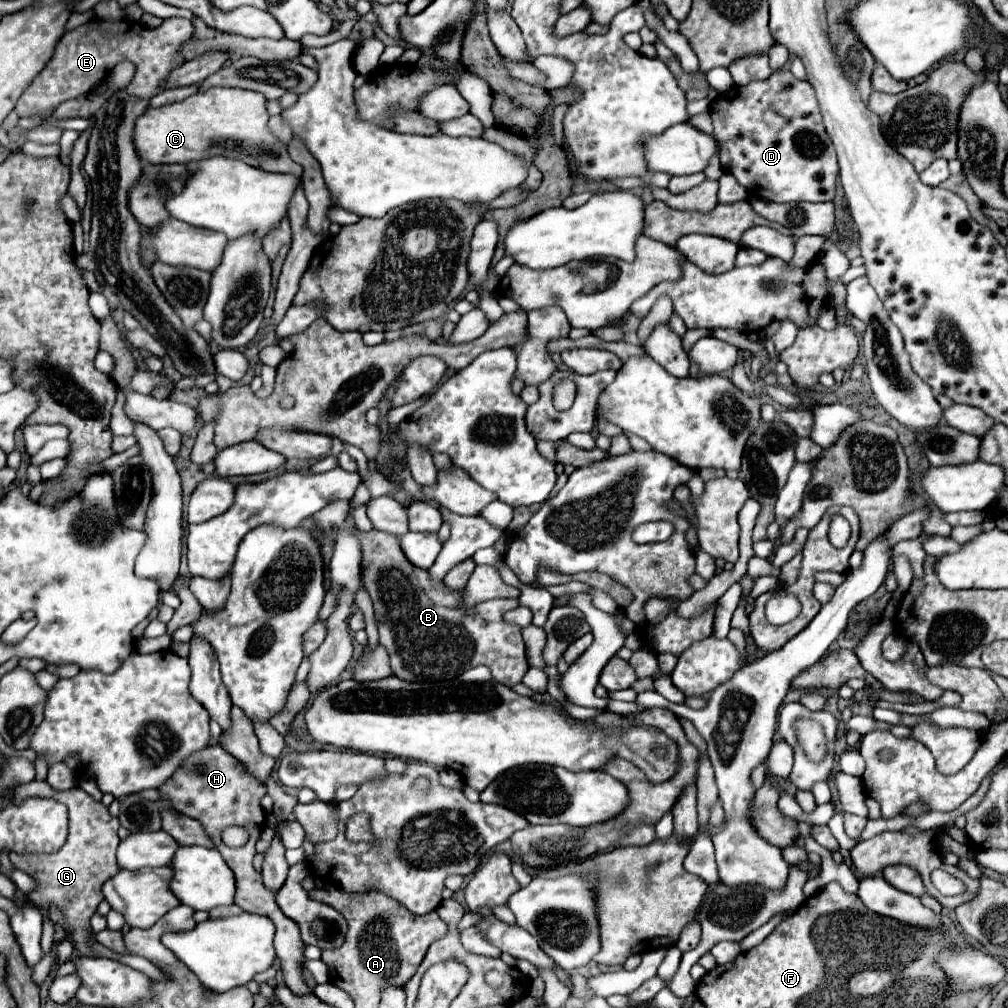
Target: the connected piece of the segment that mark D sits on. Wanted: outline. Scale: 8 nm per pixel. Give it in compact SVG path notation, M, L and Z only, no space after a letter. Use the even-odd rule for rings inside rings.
M789 70L773 72L767 80L757 80L747 86L735 86L731 88L731 92L719 96L711 104L711 118L715 126L713 136L719 140L721 146L721 168L731 172L751 196L775 202L817 202L815 198L835 198L839 164L831 138L823 128L819 104L809 82L797 80Z

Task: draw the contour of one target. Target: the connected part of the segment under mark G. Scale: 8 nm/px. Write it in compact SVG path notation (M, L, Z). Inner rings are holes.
M33 780L29 783L33 784L23 784L14 790L14 803L20 804L30 797L41 797L53 798L53 800L65 804L69 810L67 844L63 844L63 848L59 852L53 852L53 854L39 856L39 854L15 854L15 852L11 852L9 858L19 870L23 870L29 876L33 876L35 880L39 880L39 888L29 894L29 900L39 908L47 908L49 904L59 906L65 912L67 924L73 928L71 938L75 942L79 956L93 956L89 952L89 946L87 946L87 938L93 936L93 930L89 926L89 918L93 916L99 902L103 900L103 892L101 892L103 882L119 872L119 866L115 860L115 850L119 846L117 828L121 826L119 818L109 816L107 806L103 806L101 802L95 802L81 788L55 792L49 784L45 784L46 780Z

